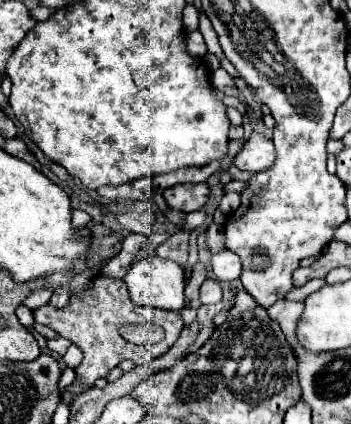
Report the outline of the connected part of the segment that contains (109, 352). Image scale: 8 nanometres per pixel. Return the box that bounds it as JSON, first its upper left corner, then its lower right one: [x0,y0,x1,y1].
[34,275,184,389]

